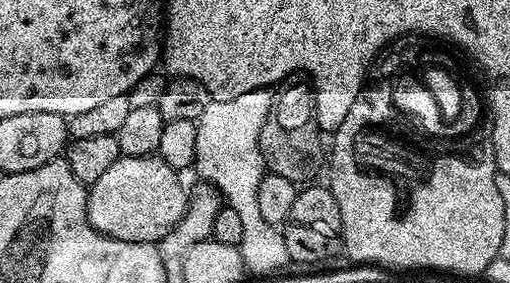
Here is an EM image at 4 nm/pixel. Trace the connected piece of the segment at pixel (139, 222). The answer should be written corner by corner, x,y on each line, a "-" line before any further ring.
123,156
115,160
115,164
111,164
111,169
100,180
95,180
95,184
88,187
87,216
99,233
111,236
115,240
157,244
181,223
181,217
189,207
187,186
185,190
181,178
182,175
178,171
172,170
159,157
126,158

